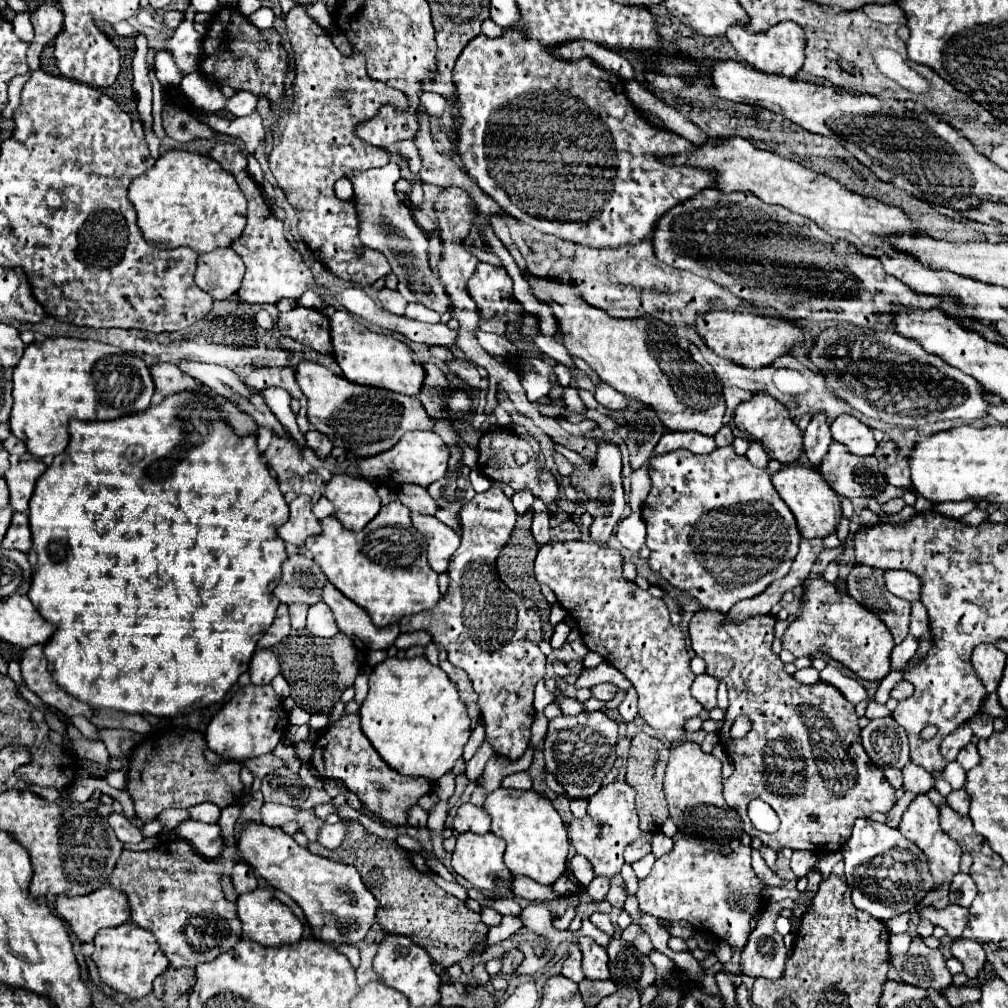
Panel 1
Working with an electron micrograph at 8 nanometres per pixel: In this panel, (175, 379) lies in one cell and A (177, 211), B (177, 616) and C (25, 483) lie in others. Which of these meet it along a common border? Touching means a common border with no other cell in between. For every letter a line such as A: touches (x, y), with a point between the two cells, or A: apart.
A: apart
B: touches (182, 391)
C: apart

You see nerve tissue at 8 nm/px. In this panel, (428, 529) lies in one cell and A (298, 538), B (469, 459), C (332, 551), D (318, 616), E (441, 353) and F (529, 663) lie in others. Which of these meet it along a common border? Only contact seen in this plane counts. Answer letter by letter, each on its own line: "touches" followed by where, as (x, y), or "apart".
A: apart
B: apart
C: touches (425, 543)
D: apart
E: apart
F: touches (454, 552)

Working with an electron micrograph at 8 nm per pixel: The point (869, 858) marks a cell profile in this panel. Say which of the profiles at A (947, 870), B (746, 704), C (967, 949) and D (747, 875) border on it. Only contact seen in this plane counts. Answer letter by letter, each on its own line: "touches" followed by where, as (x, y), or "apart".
A: touches (921, 852)
B: touches (851, 831)
C: apart
D: apart

